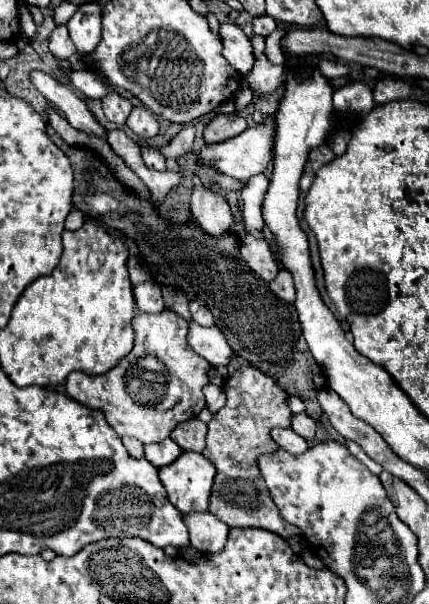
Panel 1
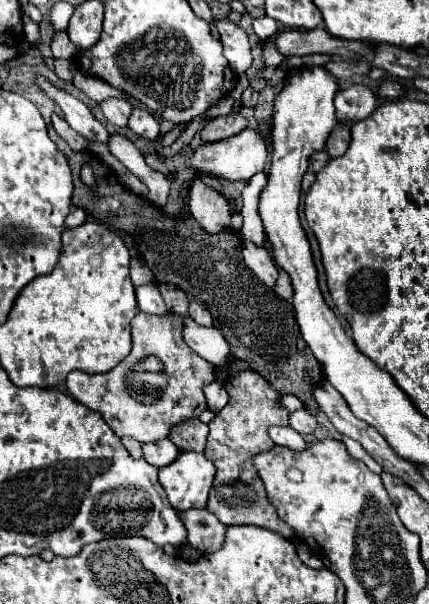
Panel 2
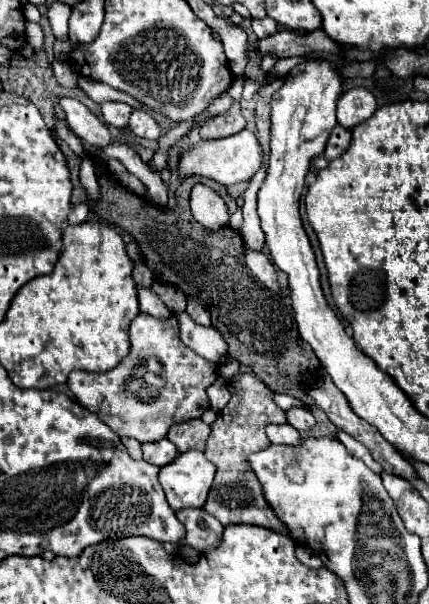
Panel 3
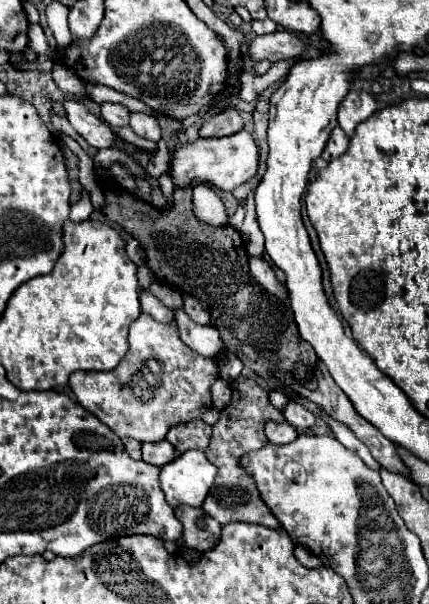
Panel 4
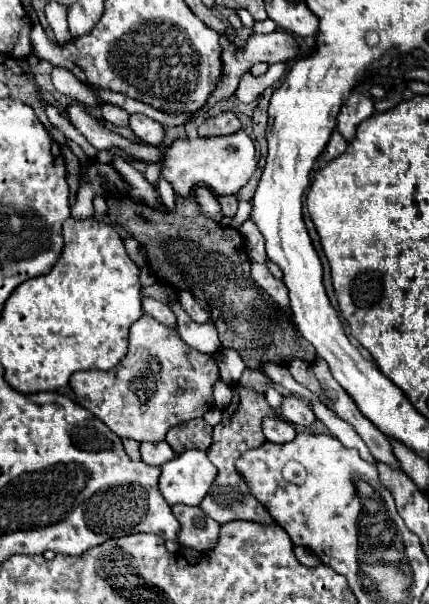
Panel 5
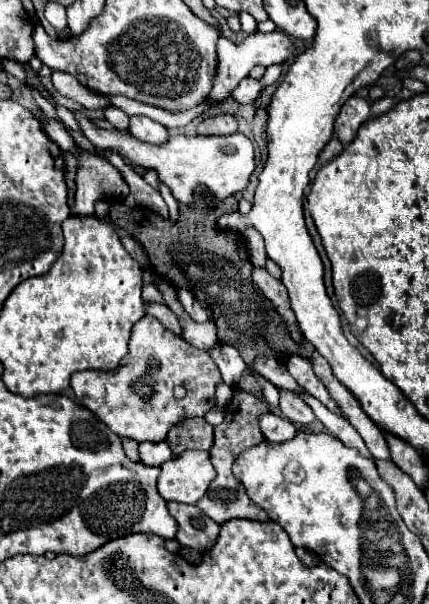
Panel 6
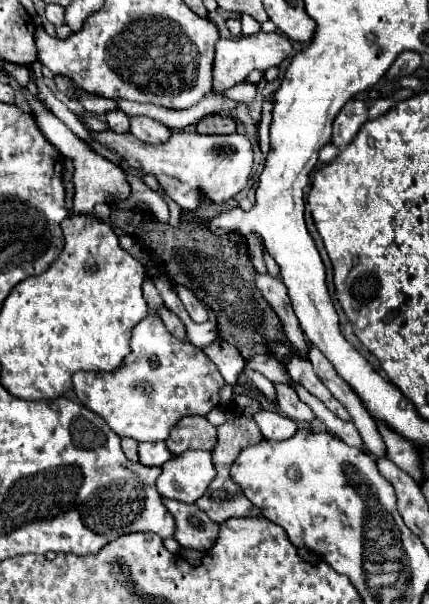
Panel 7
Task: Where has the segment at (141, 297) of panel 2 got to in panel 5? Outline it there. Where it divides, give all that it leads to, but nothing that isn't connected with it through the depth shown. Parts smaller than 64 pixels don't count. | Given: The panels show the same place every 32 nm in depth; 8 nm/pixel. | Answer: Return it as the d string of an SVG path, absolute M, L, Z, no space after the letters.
M144 298L144 300L142 300L142 306L144 306L144 312L146 312L146 314L154 316L154 318L156 318L158 322L162 322L164 326L168 326L168 328L178 328L176 316L174 316L174 312L172 312L166 304L162 304L162 302L154 300L154 298Z

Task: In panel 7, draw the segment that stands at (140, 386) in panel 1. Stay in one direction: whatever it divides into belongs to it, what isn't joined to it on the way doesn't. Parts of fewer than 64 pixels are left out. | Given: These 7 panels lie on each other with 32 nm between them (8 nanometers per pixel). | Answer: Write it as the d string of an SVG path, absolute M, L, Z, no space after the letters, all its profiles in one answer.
M148 314L142 322L134 326L132 332L132 352L124 358L122 366L114 372L76 372L74 374L74 392L80 398L80 402L102 416L106 424L118 434L134 438L136 442L156 442L166 440L170 436L170 430L174 424L178 424L184 416L202 414L206 416L212 408L220 404L220 390L226 386L222 380L222 374L218 368L214 368L214 362L210 358L202 356L202 352L196 346L182 344L180 340L174 340L174 336L166 330L164 322L156 314Z

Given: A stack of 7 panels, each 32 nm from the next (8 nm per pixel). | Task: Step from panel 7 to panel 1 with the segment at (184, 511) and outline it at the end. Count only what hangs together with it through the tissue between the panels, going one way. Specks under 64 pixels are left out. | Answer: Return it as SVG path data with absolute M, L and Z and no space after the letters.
M188 512L182 514L184 524L190 532L190 544L206 554L220 552L226 544L228 526L222 524L216 516L210 512Z

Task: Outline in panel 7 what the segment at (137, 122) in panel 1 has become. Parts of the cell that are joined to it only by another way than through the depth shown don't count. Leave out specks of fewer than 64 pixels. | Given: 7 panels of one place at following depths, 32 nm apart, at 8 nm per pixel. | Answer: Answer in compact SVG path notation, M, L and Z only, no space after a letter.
M146 116L130 118L130 132L146 144L162 144L172 134L172 130L168 126L164 126L162 122L154 120L154 118L146 118Z

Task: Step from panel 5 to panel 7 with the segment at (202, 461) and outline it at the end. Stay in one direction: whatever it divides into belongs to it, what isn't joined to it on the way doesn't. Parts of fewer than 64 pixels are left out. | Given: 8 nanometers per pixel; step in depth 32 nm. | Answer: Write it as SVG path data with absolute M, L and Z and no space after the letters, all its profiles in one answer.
M190 450L162 464L162 474L156 482L160 496L194 504L216 478L216 468L210 452Z

